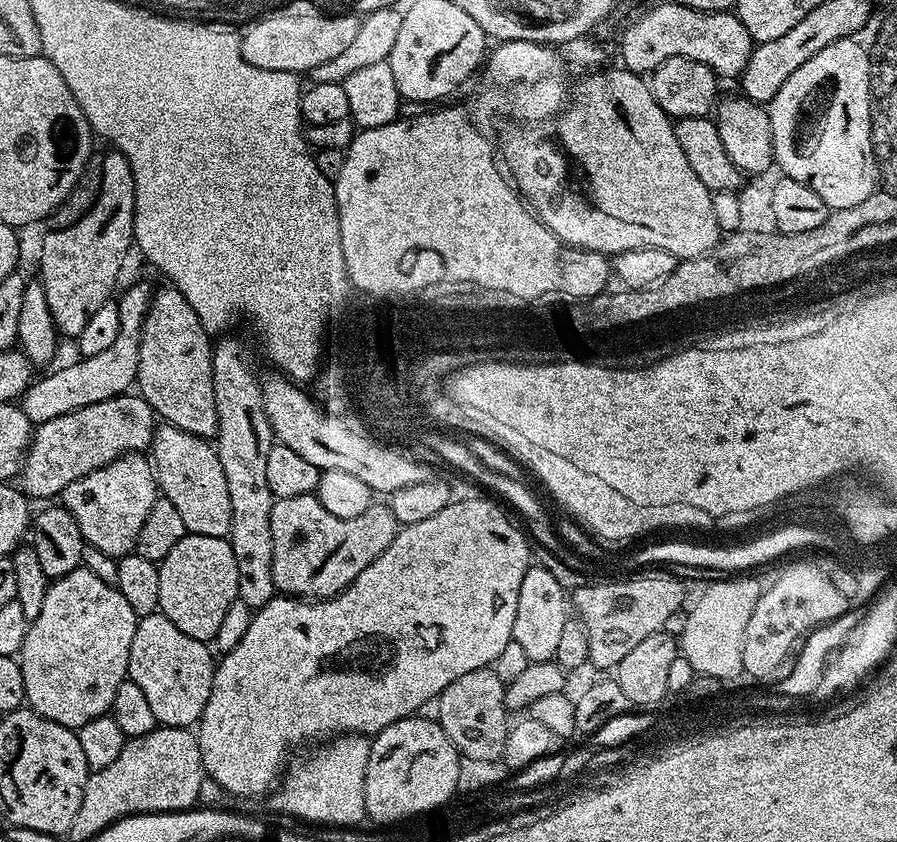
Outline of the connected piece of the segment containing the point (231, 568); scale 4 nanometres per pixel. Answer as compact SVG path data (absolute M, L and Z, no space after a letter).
M186 534L159 565L159 611L170 618L182 634L190 634L195 640L215 641L226 610L230 610L238 598L238 562L234 562L231 539Z

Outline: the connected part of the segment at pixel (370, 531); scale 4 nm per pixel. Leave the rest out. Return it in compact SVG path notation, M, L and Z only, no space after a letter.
M314 494L276 500L270 510L270 538L274 542L272 573L277 593L311 601L336 596L387 550L401 527L380 502L358 518L334 518Z

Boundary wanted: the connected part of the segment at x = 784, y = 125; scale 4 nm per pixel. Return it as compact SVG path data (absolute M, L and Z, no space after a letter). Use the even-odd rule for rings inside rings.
M856 38L839 40L826 46L826 50L818 50L818 54L814 54L814 58L802 62L802 66L798 66L798 70L794 70L794 74L790 74L790 78L786 78L786 82L782 82L782 90L778 90L776 97L767 101L766 104L772 131L772 158L775 167L777 169L780 167L782 170L780 172L785 177L804 184L814 194L818 194L819 198L822 198L822 202L832 210L857 207L878 191L878 169L876 155L872 149L872 65L869 49L863 48L858 41L859 39Z

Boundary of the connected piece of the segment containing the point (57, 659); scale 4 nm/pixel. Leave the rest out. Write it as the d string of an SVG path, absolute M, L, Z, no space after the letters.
M83 566L51 581L38 618L31 620L28 625L26 642L22 642L18 657L27 707L50 722L58 722L58 726L73 730L105 715L112 707L114 694L118 694L118 686L128 679L130 642L134 642L137 619L134 610L130 610L126 598L122 598L114 584L102 582L101 578Z

